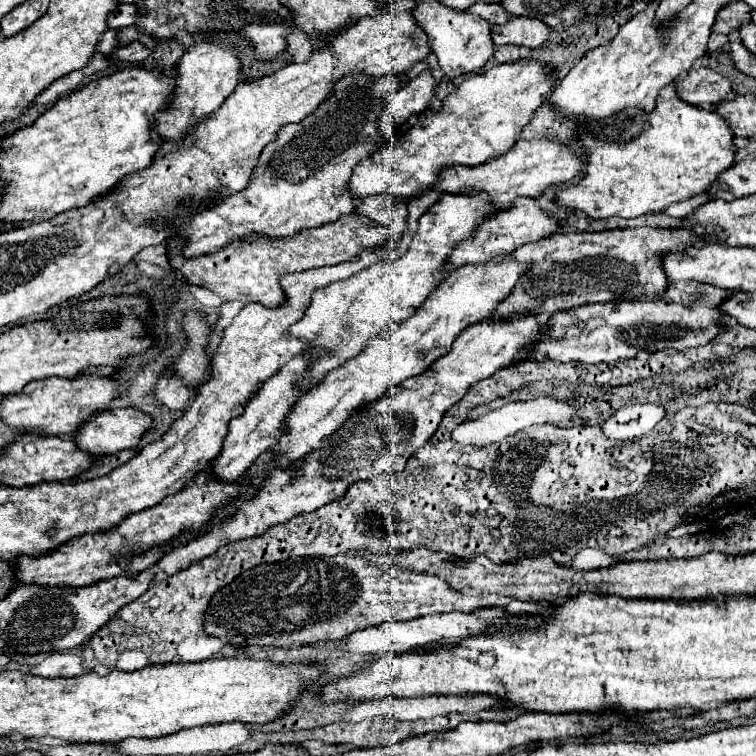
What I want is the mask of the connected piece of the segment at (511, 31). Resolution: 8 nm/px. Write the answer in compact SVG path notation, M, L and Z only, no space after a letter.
M510 17L502 25L492 25L494 45L518 45L536 49L548 39L546 23L530 17Z

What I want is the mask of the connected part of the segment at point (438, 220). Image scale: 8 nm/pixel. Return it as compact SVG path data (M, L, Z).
M442 195L440 201L436 205L432 205L418 221L418 229L414 233L412 245L410 249L398 257L398 259L390 259L390 261L382 261L378 265L372 265L356 275L352 275L346 281L336 281L324 289L318 289L312 295L312 303L308 307L308 311L304 313L304 317L290 327L290 333L294 337L300 339L310 339L314 347L326 347L330 353L326 353L322 359L314 359L314 367L310 367L310 373L314 375L316 381L320 381L322 377L326 377L328 371L332 371L334 367L342 365L344 361L348 361L350 357L358 355L358 351L362 351L368 343L368 339L376 337L380 331L389 328L390 324L400 324L404 319L408 319L430 295L430 291L434 291L438 287L438 283L448 275L442 267L444 261L448 257L448 253L456 247L458 241L468 239L474 235L474 227L478 223L482 223L482 219L486 219L486 215L496 213L498 209L494 209L494 205L490 203L488 195Z

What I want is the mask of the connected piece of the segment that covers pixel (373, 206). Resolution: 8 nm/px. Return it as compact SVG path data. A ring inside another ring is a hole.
M372 195L362 199L358 207L360 215L368 217L374 223L380 223L396 233L406 231L406 203L402 199L396 201L394 195Z

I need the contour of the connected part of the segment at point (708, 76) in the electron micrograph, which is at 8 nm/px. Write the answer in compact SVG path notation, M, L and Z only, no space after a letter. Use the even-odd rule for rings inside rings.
M707 52L694 62L686 77L674 81L674 91L678 99L696 107L714 107L732 93L730 81L710 68Z

